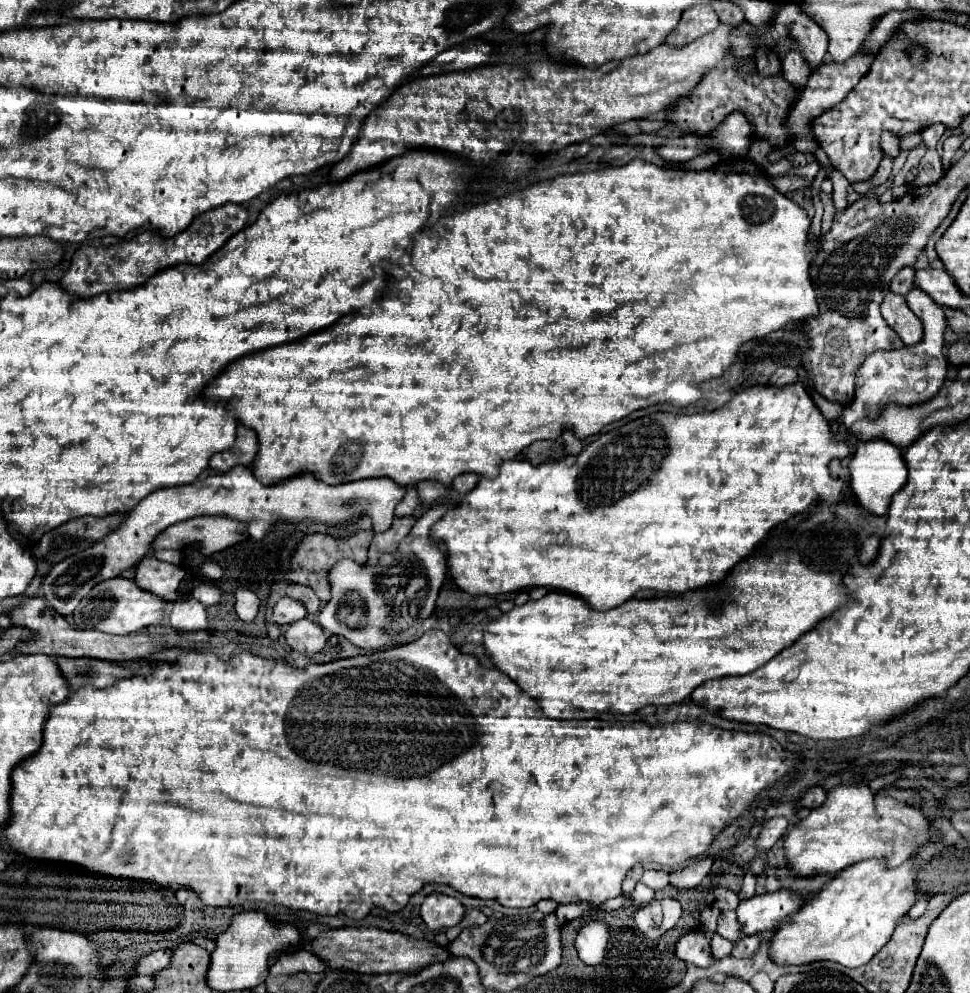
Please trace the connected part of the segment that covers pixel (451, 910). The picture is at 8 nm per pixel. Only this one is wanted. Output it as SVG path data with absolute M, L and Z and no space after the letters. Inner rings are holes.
M431 892L421 906L421 918L431 930L455 926L457 922L461 922L463 912L465 908L457 898L451 898L439 892Z

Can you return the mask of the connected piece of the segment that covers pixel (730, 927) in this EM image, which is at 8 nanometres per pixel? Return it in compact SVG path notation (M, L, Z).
M721 912L717 932L719 932L723 938L733 940L733 942L737 942L737 940L743 936L743 934L741 934L741 924L737 922L735 912Z

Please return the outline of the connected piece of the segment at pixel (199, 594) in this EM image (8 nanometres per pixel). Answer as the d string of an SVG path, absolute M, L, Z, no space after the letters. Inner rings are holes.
M209 580L201 582L199 586L195 586L191 594L193 594L195 600L203 602L205 606L211 606L211 604L215 604L215 602L221 598L221 590L219 590L219 586L217 586L215 582L209 582Z

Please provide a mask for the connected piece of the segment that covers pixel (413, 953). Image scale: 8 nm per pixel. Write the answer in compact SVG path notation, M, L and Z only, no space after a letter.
M335 928L313 940L313 952L327 962L329 968L345 968L353 972L385 974L385 972L417 972L429 964L445 962L451 954L427 940L417 940L409 934L387 932L379 928Z

